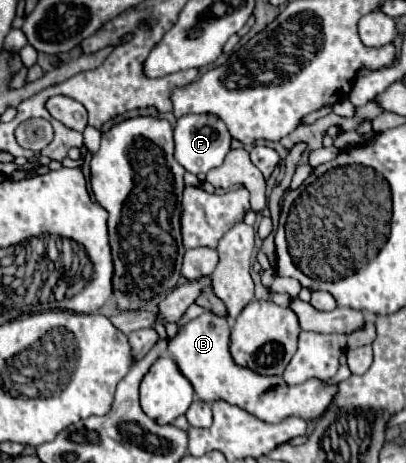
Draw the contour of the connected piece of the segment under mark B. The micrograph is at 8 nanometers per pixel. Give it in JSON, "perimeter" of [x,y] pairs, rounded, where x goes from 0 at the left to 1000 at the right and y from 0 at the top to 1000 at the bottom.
{"perimeter":[[[505,674],[470,695],[441,704],[436,721],[411,743],[411,765],[436,786],[441,803],[470,825],[480,851],[500,868],[554,864],[579,873],[628,903],[682,916],[707,898],[736,898],[746,907],[786,907],[830,851],[830,829],[805,829],[796,821],[766,816],[746,829],[712,834],[697,812],[648,812],[628,808],[618,795],[579,786],[564,756],[564,700],[559,683],[534,683],[525,674]]]}

